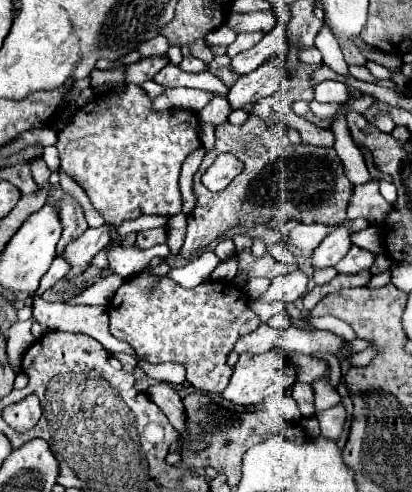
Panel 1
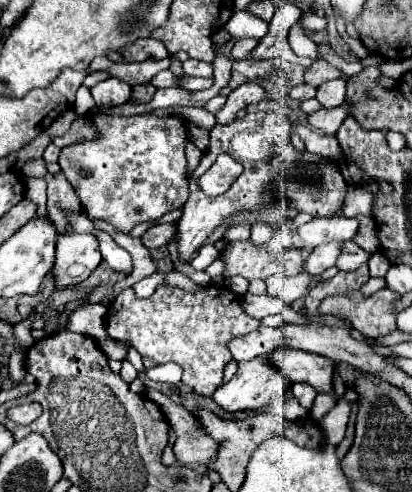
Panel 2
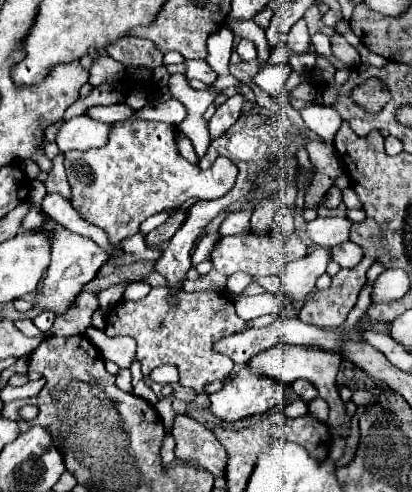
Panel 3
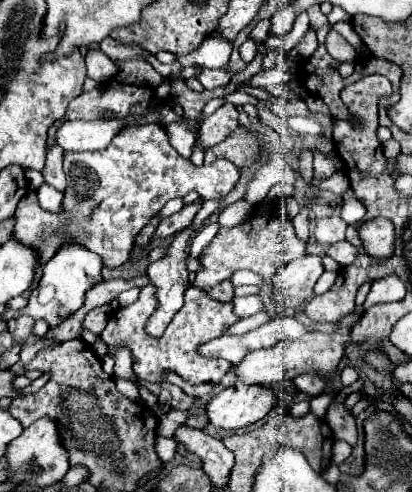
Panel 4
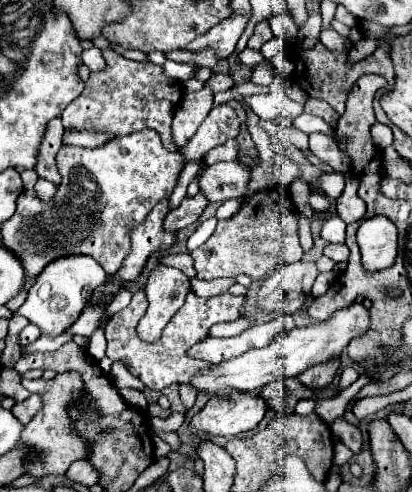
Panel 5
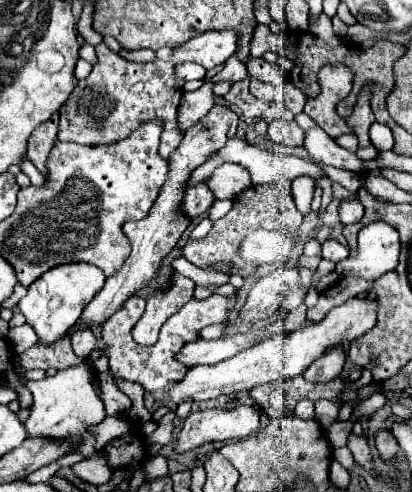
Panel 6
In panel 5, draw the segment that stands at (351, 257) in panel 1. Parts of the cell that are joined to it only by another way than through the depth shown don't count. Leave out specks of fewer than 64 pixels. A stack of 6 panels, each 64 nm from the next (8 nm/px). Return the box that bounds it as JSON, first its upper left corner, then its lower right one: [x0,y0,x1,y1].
[324,244,350,262]

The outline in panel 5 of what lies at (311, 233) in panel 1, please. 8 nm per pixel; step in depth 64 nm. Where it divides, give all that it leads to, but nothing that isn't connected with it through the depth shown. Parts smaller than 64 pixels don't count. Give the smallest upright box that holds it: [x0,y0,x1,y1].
[320,216,346,242]

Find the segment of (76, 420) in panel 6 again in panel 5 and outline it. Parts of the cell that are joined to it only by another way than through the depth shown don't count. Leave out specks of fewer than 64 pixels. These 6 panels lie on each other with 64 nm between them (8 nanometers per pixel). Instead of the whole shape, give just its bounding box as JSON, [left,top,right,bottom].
[20,372,90,476]

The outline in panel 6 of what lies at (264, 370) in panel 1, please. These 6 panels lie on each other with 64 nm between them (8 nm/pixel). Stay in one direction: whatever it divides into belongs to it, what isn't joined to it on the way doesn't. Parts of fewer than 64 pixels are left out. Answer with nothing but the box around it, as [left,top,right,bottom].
[172,404,260,454]

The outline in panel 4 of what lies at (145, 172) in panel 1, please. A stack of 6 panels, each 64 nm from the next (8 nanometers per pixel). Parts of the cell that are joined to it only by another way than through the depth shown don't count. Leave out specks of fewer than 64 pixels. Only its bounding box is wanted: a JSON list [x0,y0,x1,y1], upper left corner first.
[12,124,240,268]

